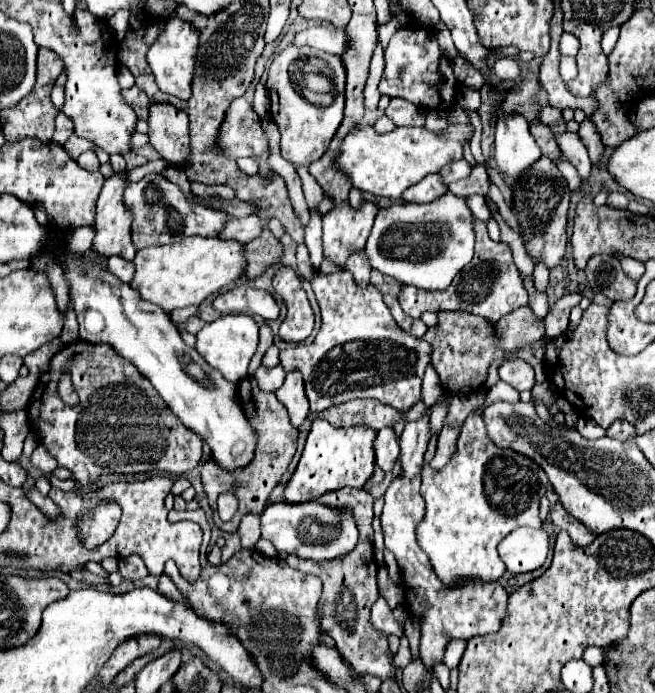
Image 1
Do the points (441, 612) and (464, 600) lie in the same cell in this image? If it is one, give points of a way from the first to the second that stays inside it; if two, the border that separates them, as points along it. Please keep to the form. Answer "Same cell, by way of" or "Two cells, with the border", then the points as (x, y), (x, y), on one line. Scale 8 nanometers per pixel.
Same cell, by way of (456, 610)

